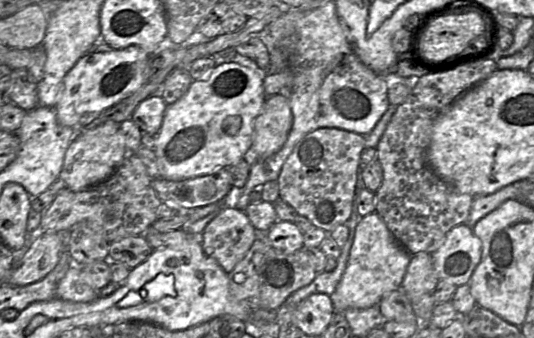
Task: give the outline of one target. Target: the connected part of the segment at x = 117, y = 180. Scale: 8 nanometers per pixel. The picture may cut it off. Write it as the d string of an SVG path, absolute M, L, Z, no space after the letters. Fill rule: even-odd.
M129 153L115 172L103 182L80 192L74 192L68 188L60 191L43 214L39 227L29 234L29 242L43 233L67 232L73 225L83 220L99 223L109 243L127 236L143 235L157 220L157 209L162 203L151 186L151 180L142 161L135 154Z

